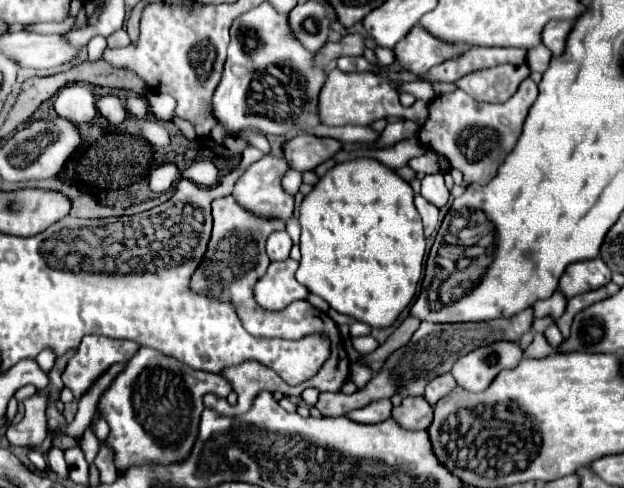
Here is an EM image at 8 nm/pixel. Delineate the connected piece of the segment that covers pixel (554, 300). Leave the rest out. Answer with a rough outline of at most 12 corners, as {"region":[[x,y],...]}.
{"region":[[557,289],[549,299],[533,305],[535,317],[559,319],[567,297]]}

